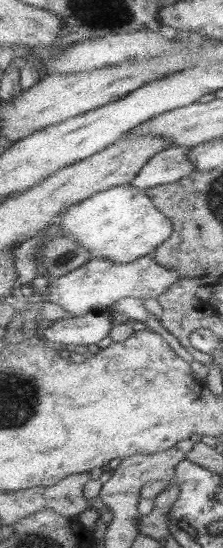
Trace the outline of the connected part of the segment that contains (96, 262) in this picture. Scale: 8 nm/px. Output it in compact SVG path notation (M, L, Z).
M152 255L135 259L129 264L119 264L105 258L91 258L89 262L73 269L73 272L54 278L47 288L46 297L71 316L83 317L88 313L115 310L115 305L124 298L157 299L178 278L179 273L176 270L161 266Z

